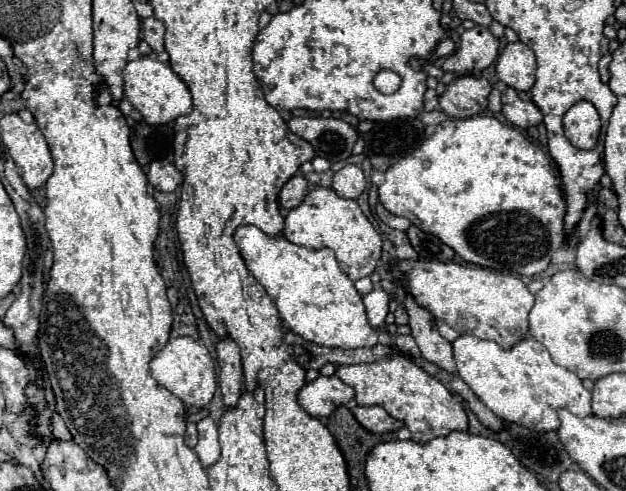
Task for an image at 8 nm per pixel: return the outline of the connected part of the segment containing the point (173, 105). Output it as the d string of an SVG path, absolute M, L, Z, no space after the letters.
M140 56L134 62L128 62L124 68L124 96L130 100L130 104L140 110L144 120L152 126L168 124L176 120L178 116L190 114L192 110L192 96L188 86L180 76L172 72L172 68L166 62L158 62L150 56Z

